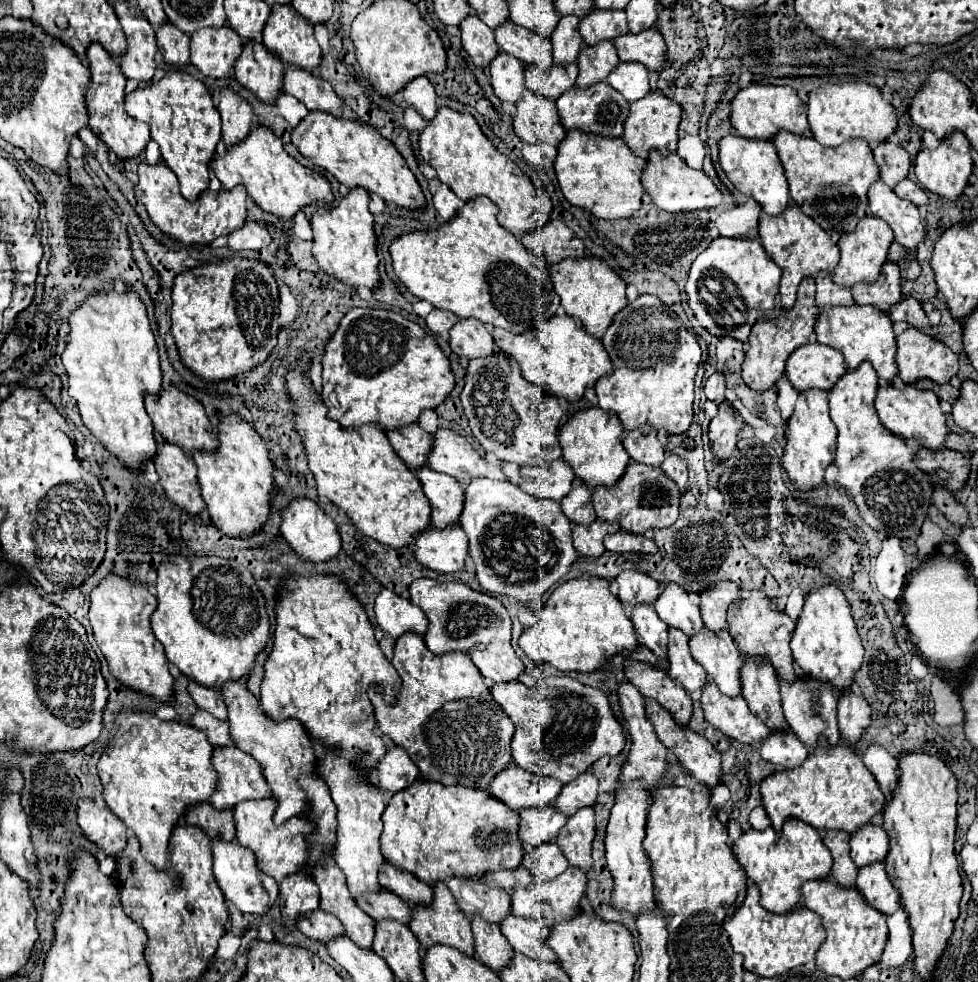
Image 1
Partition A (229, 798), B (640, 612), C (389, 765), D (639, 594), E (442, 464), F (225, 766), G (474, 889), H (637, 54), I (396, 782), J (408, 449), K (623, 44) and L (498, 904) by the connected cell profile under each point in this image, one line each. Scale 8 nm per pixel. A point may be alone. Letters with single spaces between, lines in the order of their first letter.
A F
B
C I
D
E
G L
H K
J

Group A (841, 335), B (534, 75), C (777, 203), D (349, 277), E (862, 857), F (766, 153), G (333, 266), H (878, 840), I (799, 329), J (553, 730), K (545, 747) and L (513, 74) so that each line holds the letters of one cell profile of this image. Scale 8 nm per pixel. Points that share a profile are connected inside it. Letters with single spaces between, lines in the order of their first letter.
A
B
C F
D G
E H
I
J K
L

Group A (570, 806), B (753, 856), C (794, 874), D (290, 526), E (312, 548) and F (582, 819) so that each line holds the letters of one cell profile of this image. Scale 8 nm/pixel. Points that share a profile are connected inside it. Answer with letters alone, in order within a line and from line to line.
A
B C
D E
F

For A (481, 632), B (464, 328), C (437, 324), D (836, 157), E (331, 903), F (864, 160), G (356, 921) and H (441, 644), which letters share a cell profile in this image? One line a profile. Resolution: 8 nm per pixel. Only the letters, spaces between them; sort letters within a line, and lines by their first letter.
A H
B
C
D F
E G

